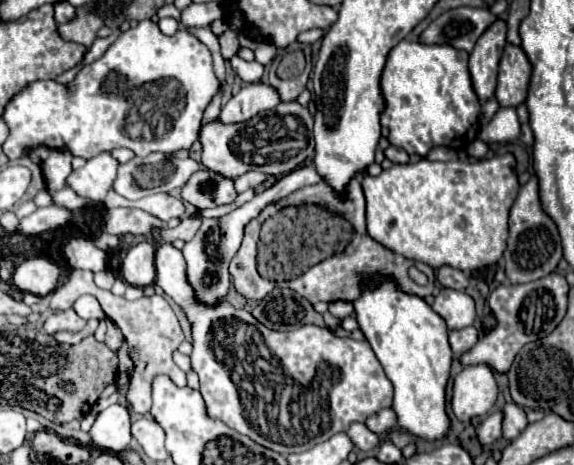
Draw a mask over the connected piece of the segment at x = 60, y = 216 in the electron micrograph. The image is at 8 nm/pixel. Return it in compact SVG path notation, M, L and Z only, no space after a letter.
M49 206L49 208L37 208L31 216L23 218L19 228L25 234L41 234L47 230L55 230L65 226L71 220L73 212L63 208L63 206Z

